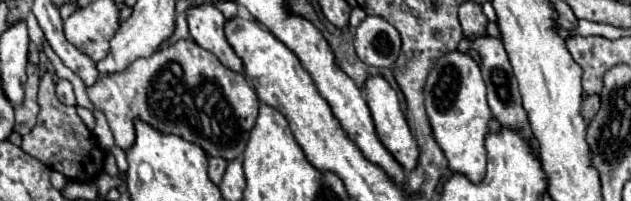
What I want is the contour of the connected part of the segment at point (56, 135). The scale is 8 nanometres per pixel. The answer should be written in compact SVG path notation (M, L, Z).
M44 72L40 76L40 92L38 92L38 104L40 104L40 114L38 114L38 124L34 130L22 138L22 150L42 164L50 166L52 170L62 172L66 178L72 180L92 180L102 166L104 166L104 154L96 144L94 134L84 126L80 116L76 114L76 108L68 108L60 104L56 98L56 84L52 80L52 72Z

